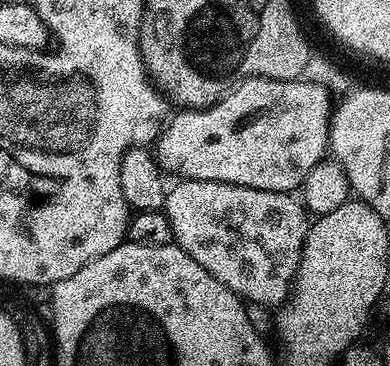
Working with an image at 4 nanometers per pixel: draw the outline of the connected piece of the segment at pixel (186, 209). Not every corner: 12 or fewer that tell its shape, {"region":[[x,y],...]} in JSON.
{"region":[[185,178],[175,245],[245,303],[283,306],[310,225],[288,192]]}

